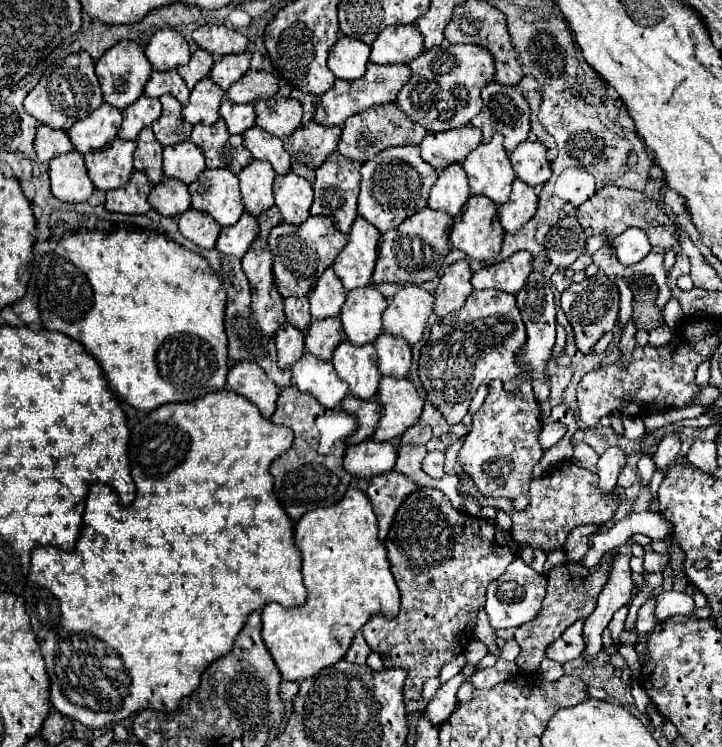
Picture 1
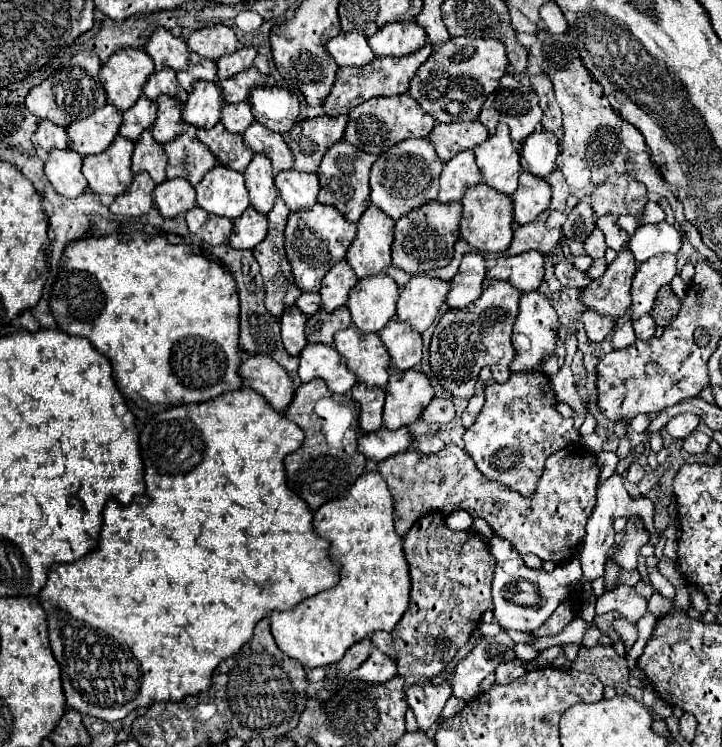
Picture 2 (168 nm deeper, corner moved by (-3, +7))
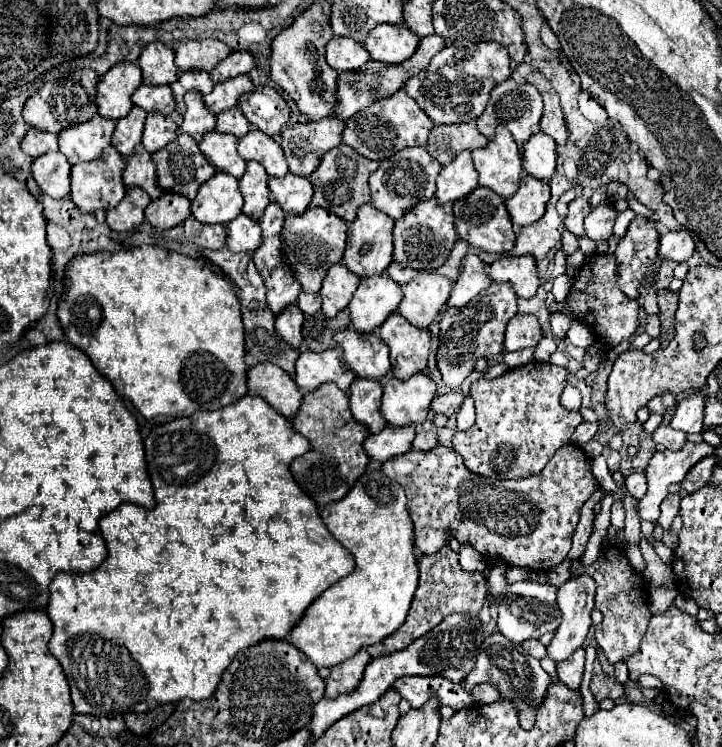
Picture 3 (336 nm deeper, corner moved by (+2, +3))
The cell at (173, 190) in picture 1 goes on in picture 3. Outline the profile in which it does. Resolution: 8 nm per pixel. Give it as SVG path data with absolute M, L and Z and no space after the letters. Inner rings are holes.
M163 193L145 209L145 219L157 229L171 229L191 217L191 203L183 195Z

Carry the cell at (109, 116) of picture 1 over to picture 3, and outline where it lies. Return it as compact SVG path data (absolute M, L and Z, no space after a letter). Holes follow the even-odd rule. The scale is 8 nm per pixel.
M95 115L91 121L63 129L59 133L59 151L71 165L79 161L95 161L111 143L115 121Z

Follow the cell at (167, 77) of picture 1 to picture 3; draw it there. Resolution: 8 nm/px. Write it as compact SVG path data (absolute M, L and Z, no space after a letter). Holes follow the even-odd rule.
M141 85L135 93L133 93L133 103L137 107L141 107L143 111L151 113L163 113L163 115L171 115L175 111L175 99L171 95L171 89L167 85L163 87L149 87L149 85Z

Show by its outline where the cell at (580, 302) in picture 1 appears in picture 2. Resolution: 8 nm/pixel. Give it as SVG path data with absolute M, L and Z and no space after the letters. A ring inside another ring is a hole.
M630 251L618 253L600 279L580 289L580 303L584 311L606 315L612 319L622 317L630 309L630 279L636 271L636 261Z

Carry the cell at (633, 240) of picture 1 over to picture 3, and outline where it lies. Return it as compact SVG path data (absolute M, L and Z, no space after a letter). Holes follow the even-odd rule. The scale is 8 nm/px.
M669 231L663 233L659 239L659 257L661 259L671 259L671 261L687 261L695 251L695 243L691 235L683 231Z

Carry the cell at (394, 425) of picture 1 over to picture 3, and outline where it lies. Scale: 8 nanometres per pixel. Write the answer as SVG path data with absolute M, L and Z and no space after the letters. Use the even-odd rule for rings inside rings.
M417 373L407 381L391 379L383 387L381 413L391 425L419 425L429 415L429 405L435 397L435 381Z

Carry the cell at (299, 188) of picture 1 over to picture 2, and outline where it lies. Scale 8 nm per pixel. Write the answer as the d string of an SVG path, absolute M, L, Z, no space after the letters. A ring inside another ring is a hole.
M296 169L276 175L276 187L290 211L310 209L318 197L318 177L314 173L300 173Z

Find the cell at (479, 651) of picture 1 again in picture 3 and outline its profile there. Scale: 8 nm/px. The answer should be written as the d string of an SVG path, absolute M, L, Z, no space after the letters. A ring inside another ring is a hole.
M493 633L489 635L479 651L477 657L477 665L475 669L469 673L469 677L462 683L463 688L468 693L477 685L477 683L491 683L499 689L501 697L505 701L511 701L511 705L517 709L519 715L519 725L529 731L535 725L535 717L537 717L537 709L541 707L541 703L547 697L547 689L551 685L551 677L547 675L547 671L541 667L539 659L531 657L523 645L511 643L509 639L505 639L501 633Z

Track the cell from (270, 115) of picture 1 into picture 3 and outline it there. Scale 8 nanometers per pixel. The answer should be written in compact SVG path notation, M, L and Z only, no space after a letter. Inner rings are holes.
M257 87L253 93L243 95L241 101L239 101L239 109L243 111L243 115L247 117L247 121L255 129L261 129L269 137L279 137L281 129L289 121L289 105L287 105L287 101L273 87Z

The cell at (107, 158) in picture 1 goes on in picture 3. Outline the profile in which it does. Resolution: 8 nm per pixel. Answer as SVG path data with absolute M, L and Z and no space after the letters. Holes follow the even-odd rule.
M107 147L103 155L89 163L75 163L71 167L71 201L81 213L95 213L97 209L113 209L125 197L125 185L121 183L125 161L115 147Z

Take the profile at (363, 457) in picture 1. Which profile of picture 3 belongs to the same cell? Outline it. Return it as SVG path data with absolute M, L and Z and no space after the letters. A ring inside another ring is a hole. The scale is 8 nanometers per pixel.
M387 425L381 433L369 435L365 439L363 447L371 459L377 459L383 463L391 457L407 453L411 449L413 437L415 437L415 427L411 427L411 425L409 427Z

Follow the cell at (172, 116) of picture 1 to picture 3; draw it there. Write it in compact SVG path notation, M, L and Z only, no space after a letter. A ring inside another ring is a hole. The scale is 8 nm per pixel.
M173 113L173 115L147 115L145 121L145 131L143 131L143 147L149 153L155 153L159 149L163 149L167 143L171 143L173 139L177 139L177 131L181 127L181 115Z

